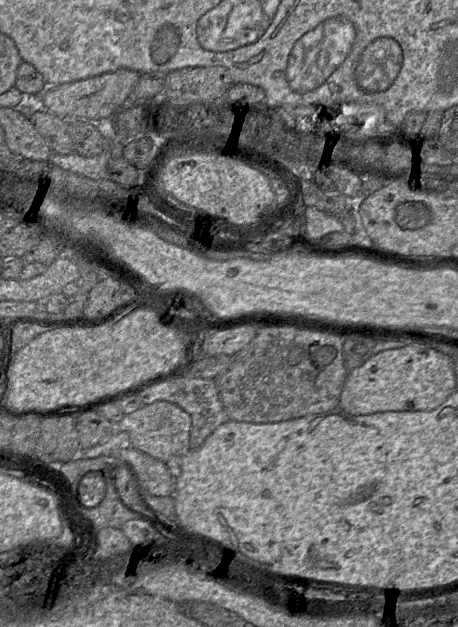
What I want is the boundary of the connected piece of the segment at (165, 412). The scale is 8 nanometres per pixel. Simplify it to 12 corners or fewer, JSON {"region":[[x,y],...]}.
{"region":[[167,401],[143,405],[114,427],[164,463],[189,451],[191,417]]}

